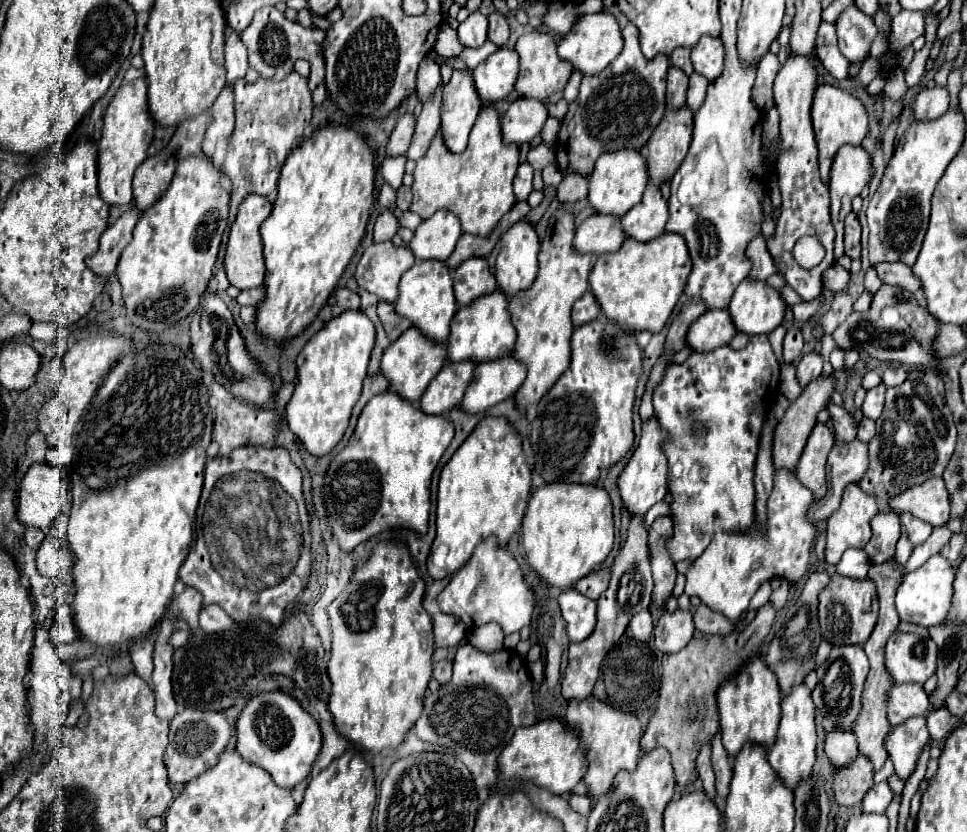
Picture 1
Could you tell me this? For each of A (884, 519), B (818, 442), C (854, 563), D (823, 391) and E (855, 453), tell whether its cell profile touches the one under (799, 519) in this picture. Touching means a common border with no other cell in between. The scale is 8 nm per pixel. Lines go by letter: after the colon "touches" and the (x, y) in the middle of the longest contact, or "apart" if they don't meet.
A: apart
B: touches (805, 485)
C: apart
D: touches (784, 467)
E: touches (810, 513)

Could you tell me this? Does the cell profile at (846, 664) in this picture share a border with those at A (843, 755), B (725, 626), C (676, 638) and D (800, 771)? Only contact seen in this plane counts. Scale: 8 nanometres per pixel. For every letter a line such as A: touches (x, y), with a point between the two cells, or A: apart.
A: touches (843, 729)
B: apart
C: apart
D: touches (813, 702)

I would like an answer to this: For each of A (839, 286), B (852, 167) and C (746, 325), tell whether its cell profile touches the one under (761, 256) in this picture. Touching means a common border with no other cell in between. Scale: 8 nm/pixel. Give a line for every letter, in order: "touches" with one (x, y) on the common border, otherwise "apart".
A: apart
B: apart
C: touches (756, 277)

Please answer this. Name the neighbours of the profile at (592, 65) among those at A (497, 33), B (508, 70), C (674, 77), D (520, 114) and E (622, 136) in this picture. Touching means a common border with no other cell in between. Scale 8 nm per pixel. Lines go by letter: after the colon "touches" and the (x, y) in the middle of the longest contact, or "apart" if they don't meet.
A: apart
B: apart
C: apart
D: apart
E: touches (612, 60)

